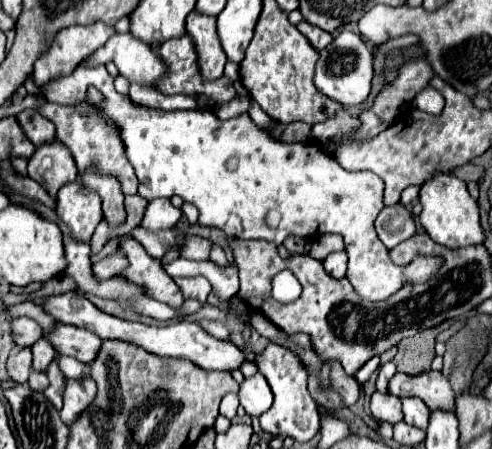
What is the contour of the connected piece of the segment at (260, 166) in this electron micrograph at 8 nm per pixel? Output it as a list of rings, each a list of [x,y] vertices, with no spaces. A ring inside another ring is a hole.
[[[79,66],[79,68],[77,68],[75,72],[71,72],[69,76],[63,76],[61,80],[55,80],[53,84],[45,84],[45,86],[43,86],[43,92],[47,94],[47,100],[59,102],[59,104],[77,104],[77,102],[87,100],[85,92],[87,92],[89,86],[95,86],[95,88],[99,88],[99,90],[105,94],[105,104],[101,104],[101,108],[103,108],[105,116],[111,118],[111,120],[115,120],[117,126],[121,128],[121,138],[125,140],[125,150],[129,150],[129,162],[133,164],[133,168],[135,168],[135,172],[137,172],[137,178],[139,178],[139,194],[141,194],[143,198],[153,200],[153,198],[161,198],[161,196],[163,196],[163,198],[171,198],[173,194],[179,194],[183,200],[187,200],[187,202],[191,202],[191,204],[197,206],[197,210],[199,210],[199,224],[201,224],[201,226],[221,228],[227,236],[233,236],[233,238],[257,238],[257,240],[261,238],[261,240],[269,240],[269,242],[281,244],[289,234],[313,236],[313,238],[317,238],[317,236],[321,236],[321,234],[329,234],[329,232],[343,234],[345,252],[349,254],[347,278],[349,278],[349,282],[353,284],[355,292],[357,292],[361,298],[371,300],[371,302],[383,302],[383,300],[387,300],[389,296],[393,296],[395,292],[399,292],[403,286],[407,286],[407,284],[423,284],[423,282],[427,282],[431,276],[435,276],[435,274],[439,272],[439,268],[441,268],[441,264],[443,264],[441,256],[415,256],[415,258],[413,258],[409,264],[405,264],[405,266],[393,264],[393,262],[389,260],[387,248],[385,248],[385,246],[381,244],[381,240],[377,238],[377,232],[375,232],[375,226],[373,226],[377,214],[383,210],[383,180],[381,180],[377,174],[373,174],[373,172],[347,172],[347,170],[335,160],[333,154],[325,152],[315,141],[310,141],[306,144],[301,144],[301,142],[291,142],[291,144],[289,144],[289,142],[275,140],[273,136],[269,136],[267,130],[259,128],[259,126],[251,120],[251,116],[249,116],[247,112],[241,114],[241,116],[237,116],[237,118],[231,118],[231,120],[219,120],[213,110],[169,110],[169,112],[165,112],[165,110],[159,110],[159,108],[149,108],[149,106],[137,104],[137,102],[131,100],[129,94],[119,94],[119,92],[115,90],[113,82],[115,82],[115,78],[107,72],[105,66],[95,66],[95,68]],[[271,208],[279,208],[279,212],[281,212],[281,224],[279,224],[277,228],[267,226],[267,212],[269,212]]]

